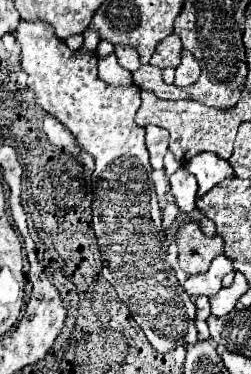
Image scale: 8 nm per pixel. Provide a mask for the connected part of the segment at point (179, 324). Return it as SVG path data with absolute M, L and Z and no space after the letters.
M20 19L20 25L16 29L16 41L20 43L20 49L22 49L22 71L28 75L28 87L32 89L34 93L34 99L36 103L46 111L50 113L52 117L56 117L64 127L70 129L70 133L76 137L78 145L88 151L94 161L96 161L96 171L92 173L92 213L94 213L94 221L92 221L92 227L94 227L94 233L96 237L100 237L100 253L104 257L104 277L108 277L108 281L114 281L114 287L116 287L116 293L120 297L120 301L128 307L130 311L130 317L136 321L140 333L138 337L146 337L146 339L152 339L154 343L160 343L164 349L166 349L166 355L168 355L168 347L186 347L190 345L190 341L198 341L198 333L196 333L196 325L194 325L194 317L196 317L196 307L194 307L194 301L192 297L182 289L182 285L178 283L176 275L174 275L174 269L170 267L170 263L166 261L166 245L164 245L164 239L166 239L166 233L162 229L162 213L160 213L160 207L158 207L158 201L156 201L156 191L154 191L154 183L150 179L150 173L152 173L152 167L149 161L149 153L145 144L145 129L134 123L134 115L140 107L140 89L136 85L108 85L104 81L100 81L98 77L98 65L96 65L96 55L92 53L80 53L80 51L74 51L74 49L68 49L68 45L56 37L54 29L46 23L46 21L24 21Z

